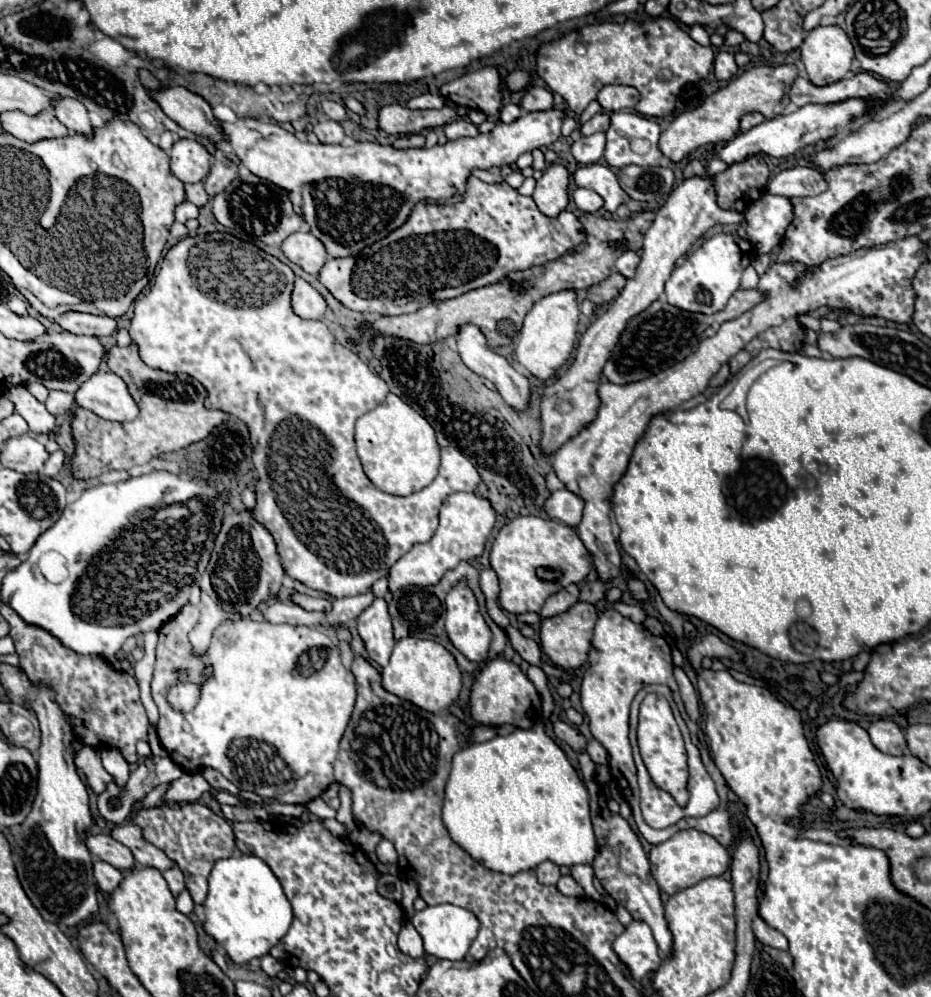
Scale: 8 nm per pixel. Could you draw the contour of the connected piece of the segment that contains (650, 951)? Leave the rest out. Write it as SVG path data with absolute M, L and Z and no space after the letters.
M632 920L614 940L614 952L630 968L636 980L642 980L648 972L658 970L662 964L662 956L652 930L646 922L640 920Z

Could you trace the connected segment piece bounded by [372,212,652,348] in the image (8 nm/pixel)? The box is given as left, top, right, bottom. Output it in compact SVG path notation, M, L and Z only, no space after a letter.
M642 212L628 220L608 220L608 218L594 216L594 214L582 214L582 226L586 230L586 238L578 246L568 250L564 256L560 256L558 260L546 262L544 266L532 266L532 268L526 268L520 272L512 272L496 284L488 284L488 286L470 290L470 292L450 298L446 302L432 302L414 314L378 318L372 322L372 326L378 334L396 334L398 338L408 338L412 342L424 344L424 342L444 340L446 336L452 336L452 330L456 330L456 326L462 326L464 322L472 322L482 328L484 336L488 338L488 344L492 348L512 344L522 328L524 316L530 312L534 302L538 302L540 298L544 298L552 292L560 292L560 290L568 290L568 288L572 288L572 290L590 288L590 286L606 280L612 274L616 258L626 248L638 252L642 248L644 232L650 226L650 218L652 218L650 212Z

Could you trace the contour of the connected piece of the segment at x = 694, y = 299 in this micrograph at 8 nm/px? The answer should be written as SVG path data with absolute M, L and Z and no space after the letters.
M714 234L702 240L686 260L676 266L670 280L666 282L666 296L668 302L686 312L700 312L700 314L716 314L720 312L728 298L740 288L740 278L744 268L748 266L750 256L740 248L736 236L732 234Z

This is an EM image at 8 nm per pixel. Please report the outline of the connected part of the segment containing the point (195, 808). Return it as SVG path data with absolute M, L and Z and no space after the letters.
M194 802L184 806L162 806L150 810L138 810L132 820L142 828L144 838L160 848L176 866L184 872L186 890L190 892L194 904L202 904L208 892L208 874L216 860L230 858L236 852L232 826L210 808Z

